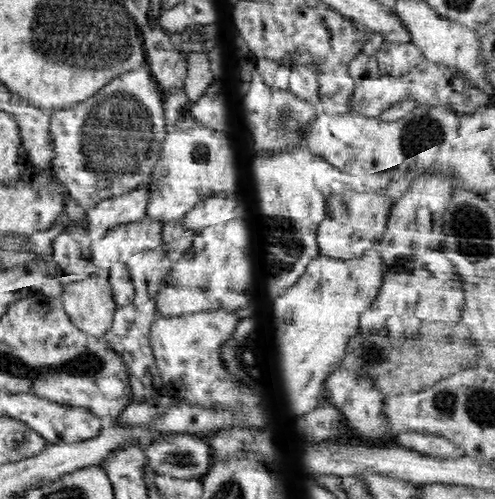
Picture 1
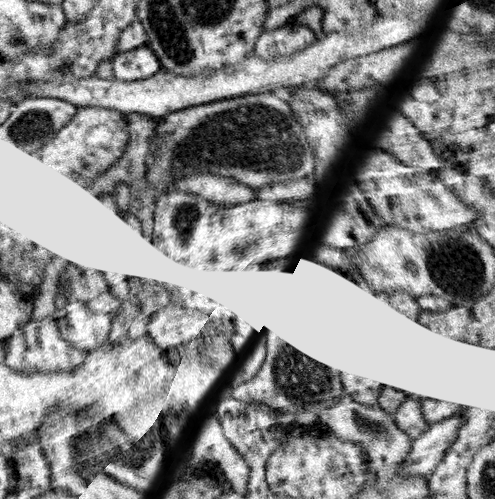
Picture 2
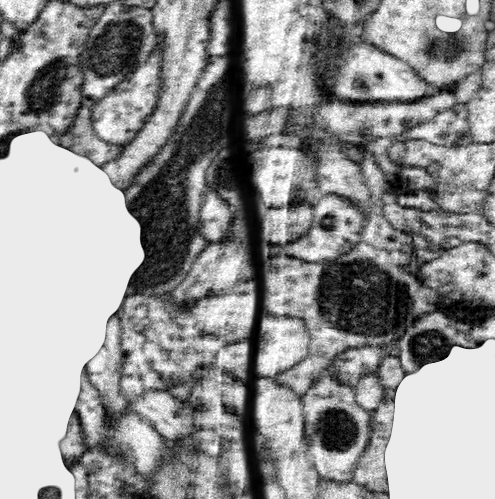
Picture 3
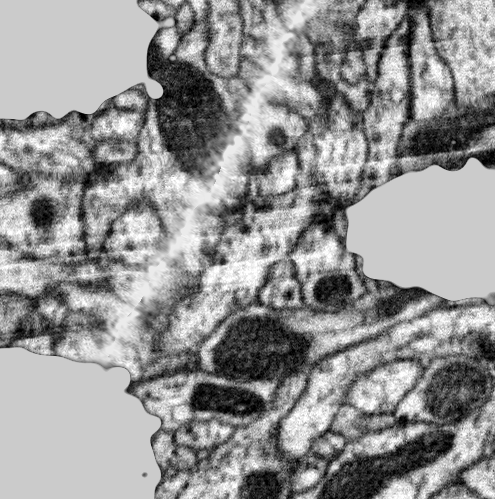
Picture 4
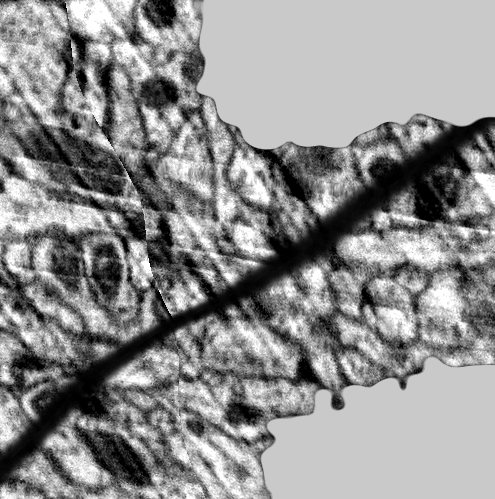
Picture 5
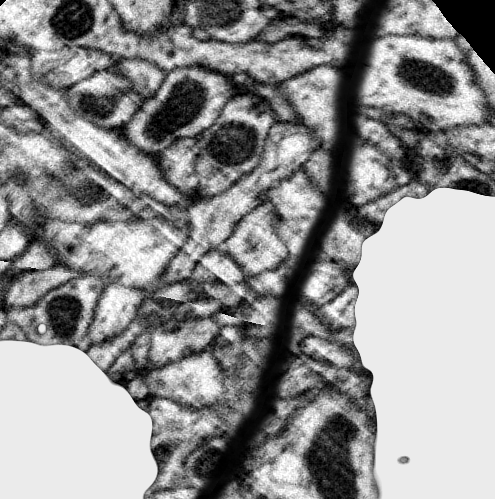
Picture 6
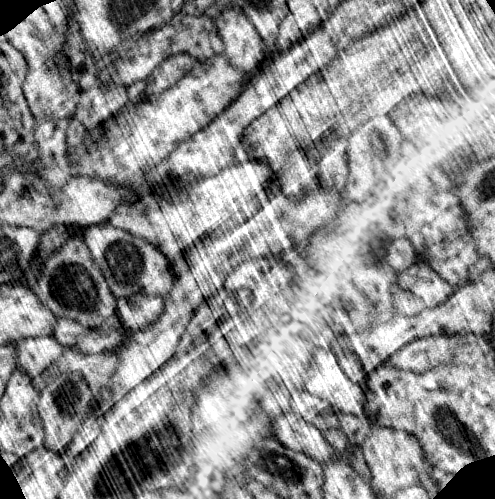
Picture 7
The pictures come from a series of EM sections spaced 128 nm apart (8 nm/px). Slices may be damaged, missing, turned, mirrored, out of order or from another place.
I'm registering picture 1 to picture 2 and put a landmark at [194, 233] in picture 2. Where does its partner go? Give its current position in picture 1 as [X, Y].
[188, 281]

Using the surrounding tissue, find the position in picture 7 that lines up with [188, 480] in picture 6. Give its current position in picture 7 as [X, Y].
[451, 380]

